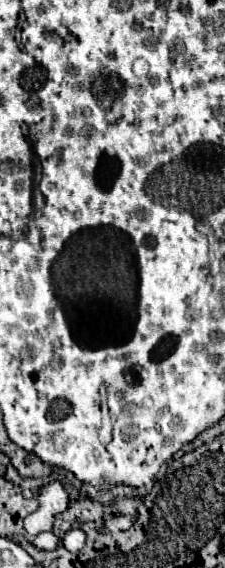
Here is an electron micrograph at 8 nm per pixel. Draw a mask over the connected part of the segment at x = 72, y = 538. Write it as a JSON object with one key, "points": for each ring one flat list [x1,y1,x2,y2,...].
{"points":[[71,530,65,534,63,538,63,546,69,552,79,552,85,546,85,532,83,530]]}

